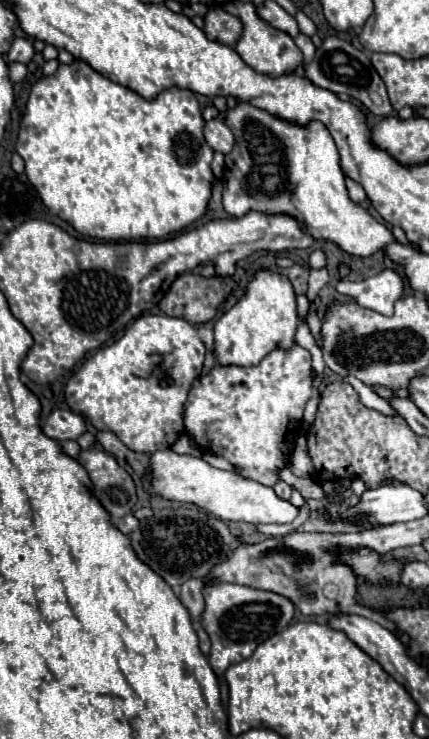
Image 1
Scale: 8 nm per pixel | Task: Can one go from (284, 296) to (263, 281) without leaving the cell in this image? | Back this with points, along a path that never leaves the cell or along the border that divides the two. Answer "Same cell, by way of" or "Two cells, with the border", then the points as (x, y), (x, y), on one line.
Same cell, by way of (271, 294)

